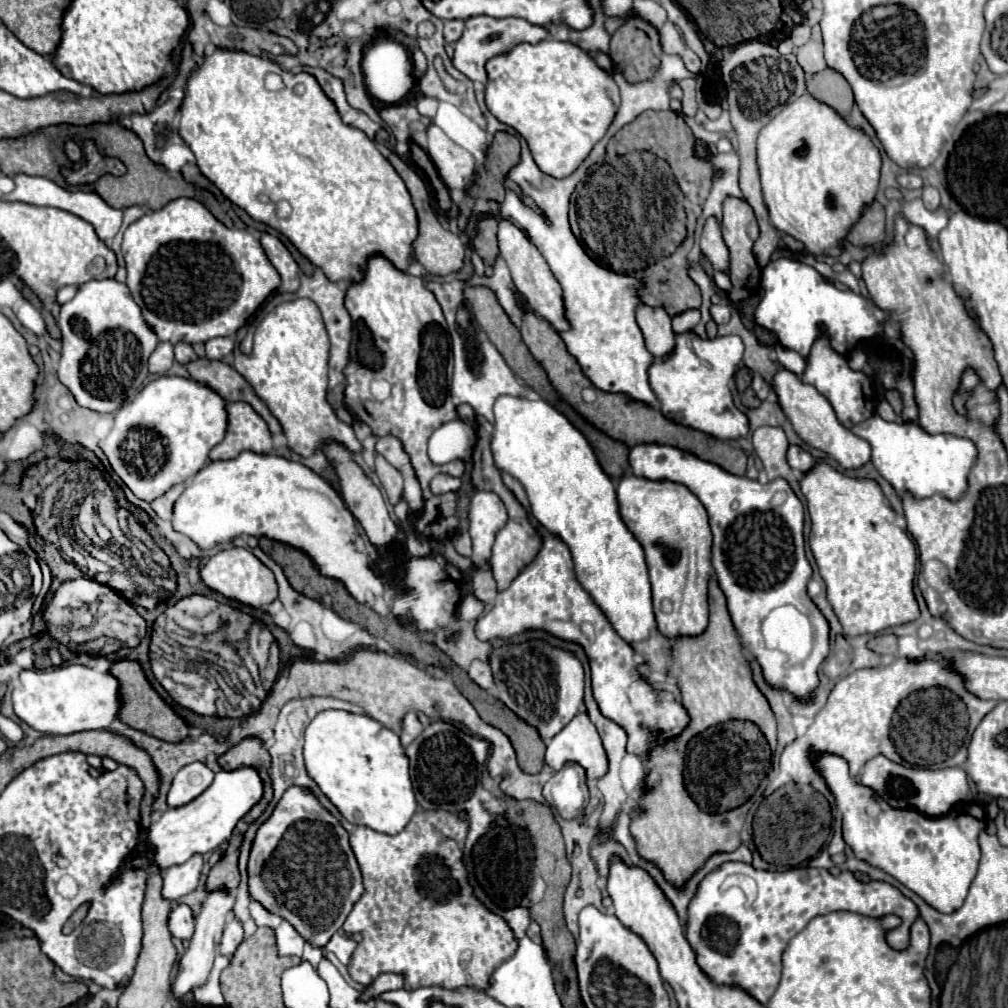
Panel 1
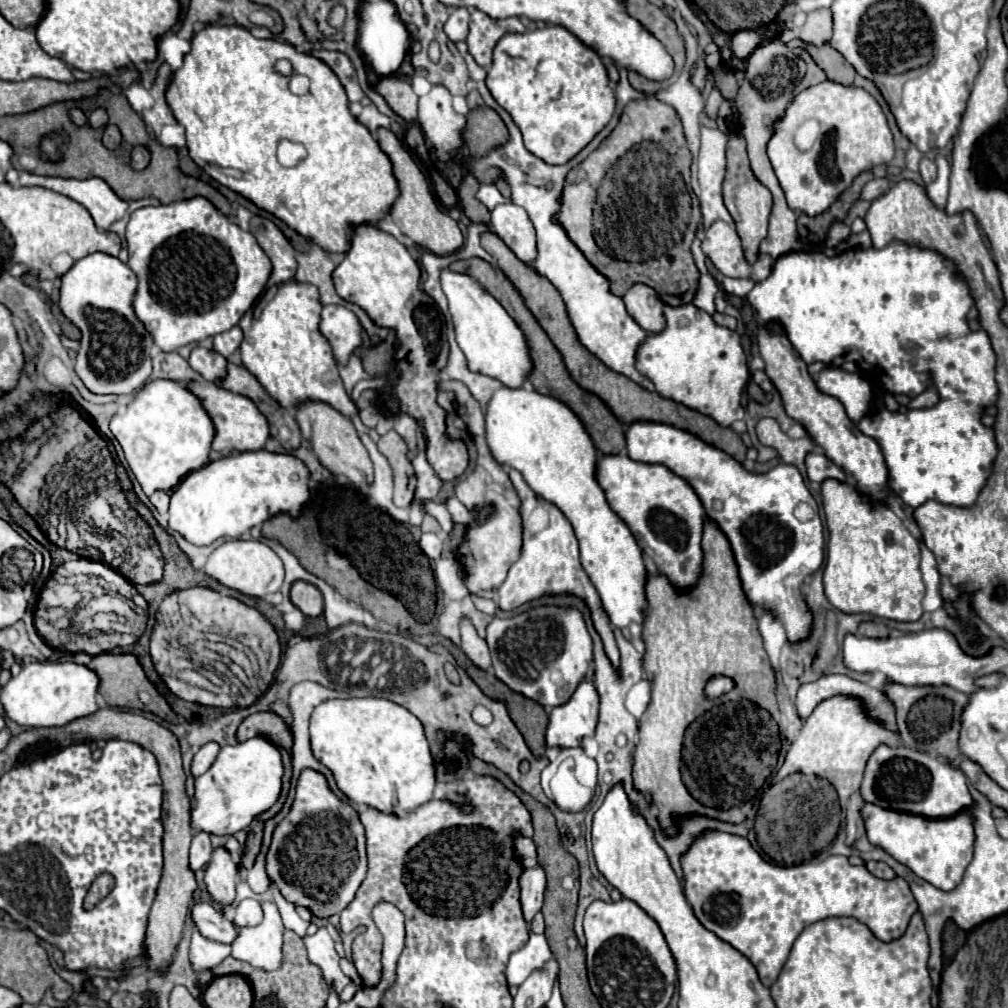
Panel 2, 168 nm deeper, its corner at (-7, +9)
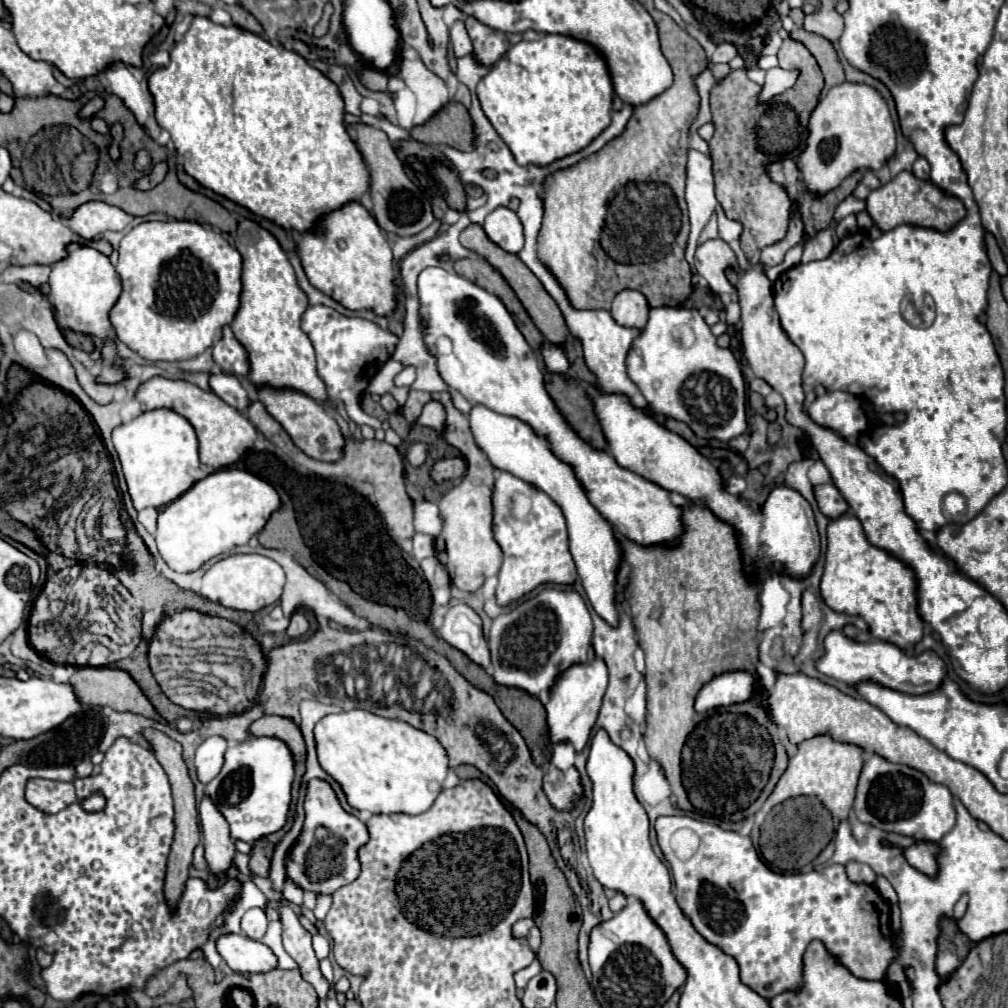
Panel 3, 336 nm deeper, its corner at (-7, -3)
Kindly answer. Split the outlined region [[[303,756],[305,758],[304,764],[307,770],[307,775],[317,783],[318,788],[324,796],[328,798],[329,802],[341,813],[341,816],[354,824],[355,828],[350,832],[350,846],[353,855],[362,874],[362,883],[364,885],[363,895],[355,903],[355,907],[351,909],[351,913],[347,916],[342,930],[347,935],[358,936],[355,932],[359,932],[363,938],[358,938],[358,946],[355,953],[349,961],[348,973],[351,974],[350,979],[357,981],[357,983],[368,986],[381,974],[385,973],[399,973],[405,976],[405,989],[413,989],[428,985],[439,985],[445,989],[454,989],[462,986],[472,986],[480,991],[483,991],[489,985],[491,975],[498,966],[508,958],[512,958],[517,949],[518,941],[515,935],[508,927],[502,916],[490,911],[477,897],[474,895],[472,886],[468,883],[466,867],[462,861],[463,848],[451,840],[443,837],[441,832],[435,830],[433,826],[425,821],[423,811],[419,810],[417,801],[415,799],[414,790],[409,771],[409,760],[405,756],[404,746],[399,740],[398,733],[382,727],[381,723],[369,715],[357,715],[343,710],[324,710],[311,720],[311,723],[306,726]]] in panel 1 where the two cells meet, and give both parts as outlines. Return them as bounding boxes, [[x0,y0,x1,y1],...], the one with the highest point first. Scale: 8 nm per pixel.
[[303,710,418,836],[342,810,518,991]]

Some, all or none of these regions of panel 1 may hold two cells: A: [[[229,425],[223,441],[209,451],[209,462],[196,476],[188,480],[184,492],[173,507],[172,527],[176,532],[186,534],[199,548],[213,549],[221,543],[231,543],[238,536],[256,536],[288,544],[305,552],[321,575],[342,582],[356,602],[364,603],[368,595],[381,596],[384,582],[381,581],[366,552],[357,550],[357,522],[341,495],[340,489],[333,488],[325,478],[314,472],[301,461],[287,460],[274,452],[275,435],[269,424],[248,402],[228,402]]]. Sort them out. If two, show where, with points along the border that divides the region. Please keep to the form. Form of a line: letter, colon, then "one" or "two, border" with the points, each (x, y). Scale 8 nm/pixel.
A: two, border (273, 452), (257, 453), (243, 450), (228, 459), (209, 461)

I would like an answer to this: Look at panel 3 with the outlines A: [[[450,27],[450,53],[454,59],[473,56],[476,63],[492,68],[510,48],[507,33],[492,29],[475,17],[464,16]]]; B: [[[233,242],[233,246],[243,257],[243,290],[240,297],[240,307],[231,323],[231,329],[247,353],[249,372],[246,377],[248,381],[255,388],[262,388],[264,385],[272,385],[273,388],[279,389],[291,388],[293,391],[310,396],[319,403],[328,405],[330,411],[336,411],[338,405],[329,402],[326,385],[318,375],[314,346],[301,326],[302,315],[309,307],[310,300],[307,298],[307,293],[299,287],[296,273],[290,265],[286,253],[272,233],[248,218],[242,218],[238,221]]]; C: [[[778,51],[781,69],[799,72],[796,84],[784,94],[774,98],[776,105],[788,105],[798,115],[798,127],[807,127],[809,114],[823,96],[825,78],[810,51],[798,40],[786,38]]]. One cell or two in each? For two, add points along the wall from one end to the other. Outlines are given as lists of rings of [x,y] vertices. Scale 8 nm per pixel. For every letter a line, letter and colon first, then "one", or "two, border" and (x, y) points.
A: two, border (463, 18), (465, 30), (471, 41), (471, 55)
B: one
C: one

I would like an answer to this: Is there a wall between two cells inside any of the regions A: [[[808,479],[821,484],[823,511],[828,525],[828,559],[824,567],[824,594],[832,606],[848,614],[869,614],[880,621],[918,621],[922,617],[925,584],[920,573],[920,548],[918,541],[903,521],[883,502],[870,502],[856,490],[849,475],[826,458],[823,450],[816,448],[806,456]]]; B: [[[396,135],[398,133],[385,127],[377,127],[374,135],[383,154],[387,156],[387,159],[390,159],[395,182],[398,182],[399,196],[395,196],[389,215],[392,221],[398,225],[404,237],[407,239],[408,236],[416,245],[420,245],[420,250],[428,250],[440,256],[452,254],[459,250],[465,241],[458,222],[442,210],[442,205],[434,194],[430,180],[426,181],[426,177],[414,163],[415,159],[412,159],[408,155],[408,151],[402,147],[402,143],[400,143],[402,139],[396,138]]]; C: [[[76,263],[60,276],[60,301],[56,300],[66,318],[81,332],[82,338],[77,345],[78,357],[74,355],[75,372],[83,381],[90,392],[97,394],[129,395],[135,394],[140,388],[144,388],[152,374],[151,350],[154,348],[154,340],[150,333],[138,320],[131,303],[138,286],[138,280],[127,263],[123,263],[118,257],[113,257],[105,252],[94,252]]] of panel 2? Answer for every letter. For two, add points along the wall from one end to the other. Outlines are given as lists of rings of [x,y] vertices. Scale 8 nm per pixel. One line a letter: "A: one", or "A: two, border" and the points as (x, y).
A: two, border (820, 483), (826, 478), (835, 478), (839, 482), (851, 483)
B: one
C: one

